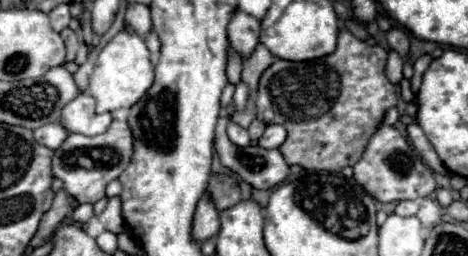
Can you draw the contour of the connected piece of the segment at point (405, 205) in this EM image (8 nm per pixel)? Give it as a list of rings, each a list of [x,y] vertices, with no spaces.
[[[398,201],[394,213],[396,213],[396,215],[402,215],[402,217],[416,215],[416,213],[418,213],[418,201]]]

